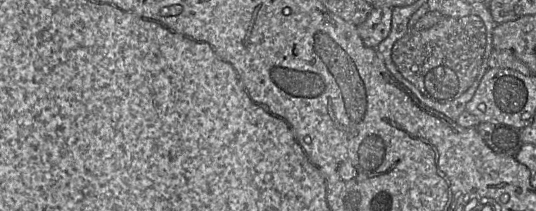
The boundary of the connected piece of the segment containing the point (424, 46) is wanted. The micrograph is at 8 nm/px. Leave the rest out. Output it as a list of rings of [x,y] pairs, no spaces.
[[[477,16],[444,17],[433,27],[409,30],[392,48],[392,60],[402,76],[431,101],[457,100],[474,83],[486,50],[486,29]]]

